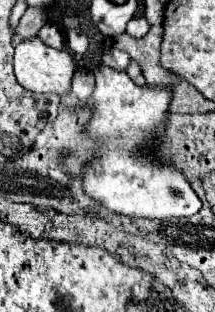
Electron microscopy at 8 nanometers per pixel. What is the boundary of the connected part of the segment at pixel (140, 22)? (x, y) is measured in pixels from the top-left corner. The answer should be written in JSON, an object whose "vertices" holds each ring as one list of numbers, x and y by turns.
{"vertices":[[134,16,132,20,128,22,126,32,128,32,130,36,134,36,134,38,142,38,142,36,146,36,146,34,150,32,150,28,152,28,152,24,146,20,146,16]]}

